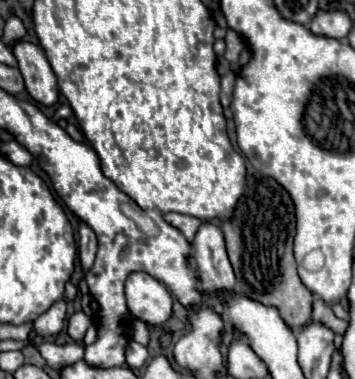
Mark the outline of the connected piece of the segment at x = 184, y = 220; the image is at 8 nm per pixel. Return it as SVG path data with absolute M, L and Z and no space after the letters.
M166 214L164 216L164 220L168 222L168 224L172 224L174 228L178 228L184 236L186 236L186 240L192 244L192 240L194 240L194 234L196 234L196 230L198 230L198 226L202 224L200 220L196 220L196 218L192 218L192 216L184 216L184 214Z

